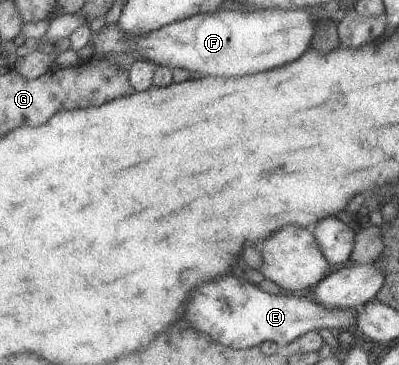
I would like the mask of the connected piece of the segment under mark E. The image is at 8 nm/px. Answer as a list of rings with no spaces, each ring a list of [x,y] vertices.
[[[234,274],[212,280],[210,284],[202,284],[190,296],[190,304],[186,308],[186,320],[198,332],[206,332],[212,339],[218,340],[230,348],[250,348],[260,346],[266,341],[274,342],[282,348],[292,340],[305,335],[308,331],[329,328],[333,331],[345,331],[354,325],[358,308],[324,308],[318,301],[309,296],[299,294],[270,294],[264,292],[258,283]]]

